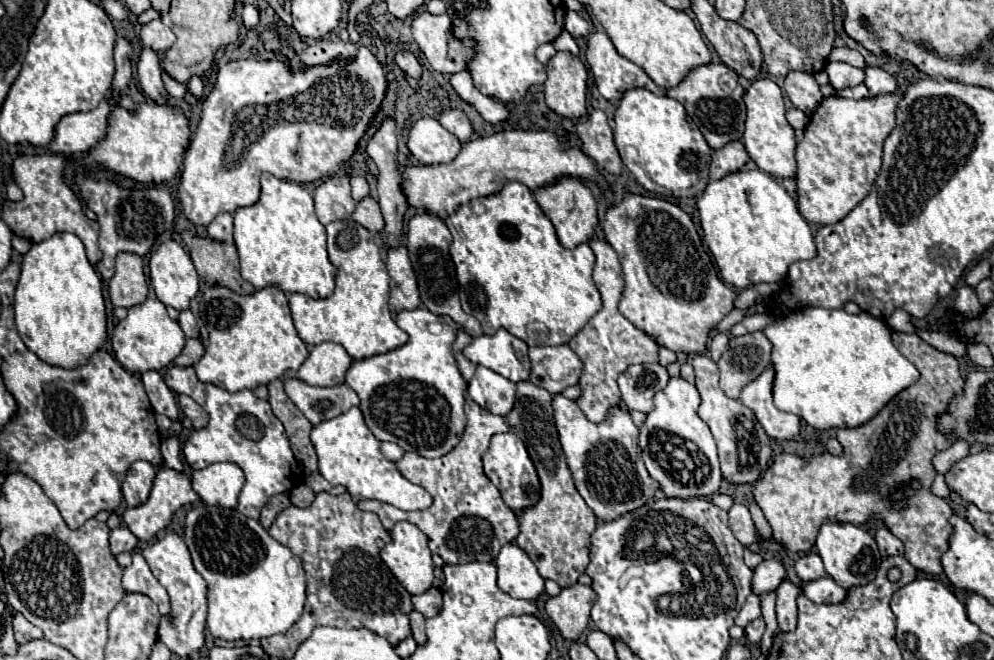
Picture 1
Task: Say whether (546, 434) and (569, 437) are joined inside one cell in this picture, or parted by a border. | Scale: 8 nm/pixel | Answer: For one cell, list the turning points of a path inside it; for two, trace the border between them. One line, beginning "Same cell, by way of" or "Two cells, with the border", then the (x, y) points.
Two cells, with the border (553, 395), (553, 415), (566, 462), (570, 467), (576, 490), (578, 490), (584, 502), (588, 504), (594, 513)

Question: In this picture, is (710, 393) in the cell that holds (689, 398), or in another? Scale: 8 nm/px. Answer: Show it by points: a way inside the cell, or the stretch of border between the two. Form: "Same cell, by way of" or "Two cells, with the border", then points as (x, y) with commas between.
Two cells, with the border (695, 383), (701, 398), (697, 413), (708, 425), (716, 441), (721, 473)

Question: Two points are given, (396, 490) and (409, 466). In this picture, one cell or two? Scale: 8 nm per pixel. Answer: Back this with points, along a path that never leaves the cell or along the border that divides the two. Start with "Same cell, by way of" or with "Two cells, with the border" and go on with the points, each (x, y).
Two cells, with the border (427, 492), (422, 486), (418, 486), (416, 483), (404, 478), (398, 470), (396, 463)

